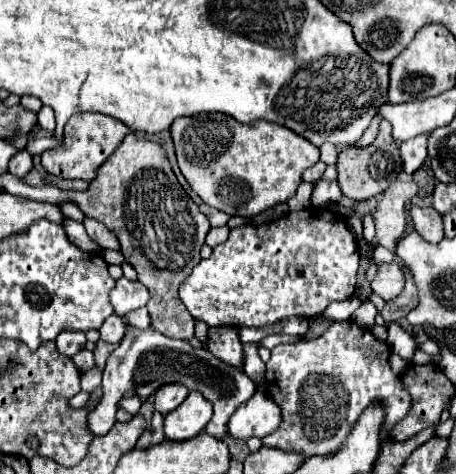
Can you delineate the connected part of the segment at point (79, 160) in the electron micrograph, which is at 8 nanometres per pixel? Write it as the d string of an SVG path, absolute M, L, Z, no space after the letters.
M77 113L71 117L71 123L65 125L65 143L63 147L47 149L41 153L41 165L47 173L61 177L61 179L85 179L93 181L97 175L97 169L101 163L119 147L125 135L133 131L127 131L127 127L103 113Z

